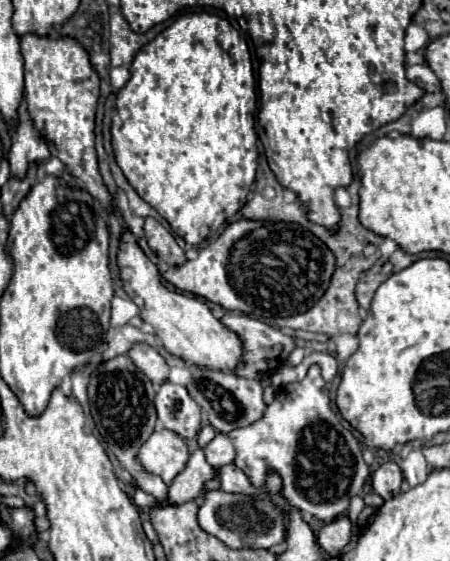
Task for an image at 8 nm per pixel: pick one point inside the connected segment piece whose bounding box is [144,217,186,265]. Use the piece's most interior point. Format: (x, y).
(161, 242)

